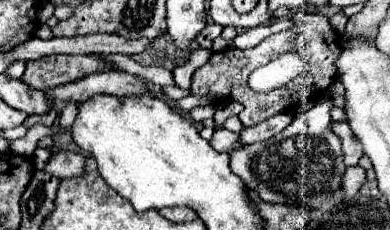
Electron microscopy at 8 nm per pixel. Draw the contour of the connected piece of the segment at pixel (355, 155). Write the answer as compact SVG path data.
M331 123L331 129L341 137L345 165L357 165L357 161L363 155L363 149L361 149L361 143L357 141L357 137L353 135L353 131L349 129L349 125L347 123Z

